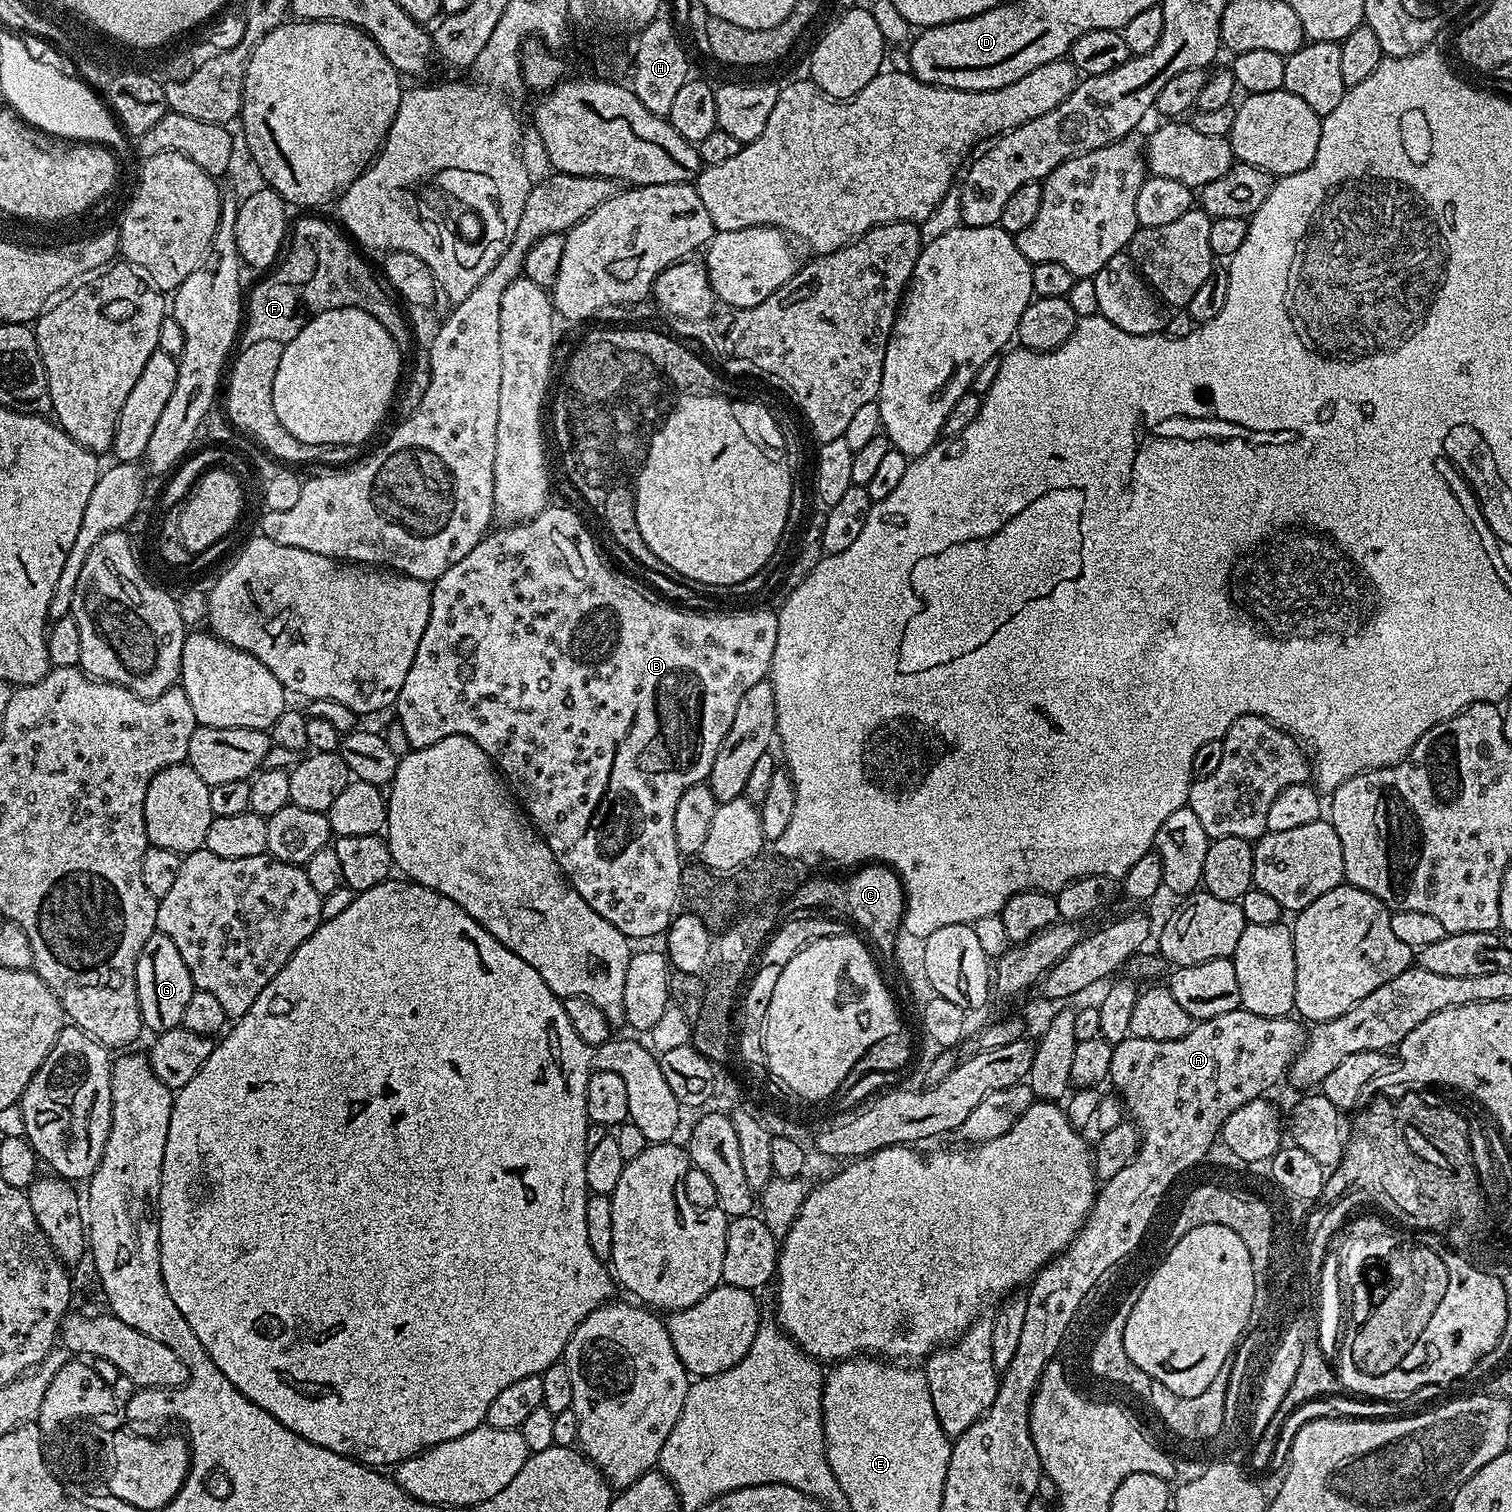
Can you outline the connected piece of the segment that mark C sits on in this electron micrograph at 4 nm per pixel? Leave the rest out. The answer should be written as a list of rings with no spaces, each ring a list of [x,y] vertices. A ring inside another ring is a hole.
[[[868,864],[853,872],[856,873],[846,878],[814,876],[807,879],[789,895],[787,911],[789,908],[792,914],[822,911],[844,918],[848,916],[868,934],[867,939],[881,956],[879,959],[893,961],[897,934],[903,929],[904,921],[904,888],[900,877],[887,865],[881,864]],[[818,908],[822,910],[816,910]]]

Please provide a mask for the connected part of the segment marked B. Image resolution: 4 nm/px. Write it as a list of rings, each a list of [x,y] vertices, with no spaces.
[[[545,507],[543,512],[533,516],[530,520],[500,526],[497,532],[495,530],[489,531],[478,542],[478,546],[474,546],[474,550],[470,550],[470,554],[466,554],[466,558],[462,558],[462,562],[454,562],[454,566],[450,566],[450,570],[446,570],[446,574],[442,574],[434,581],[431,585],[430,622],[426,622],[426,630],[422,630],[422,642],[418,642],[414,662],[410,662],[406,682],[402,682],[402,686],[394,698],[394,713],[396,712],[397,718],[400,719],[400,728],[404,731],[405,738],[408,739],[407,747],[409,749],[415,750],[426,746],[434,746],[434,742],[442,742],[442,738],[447,736],[465,736],[478,746],[482,746],[482,750],[492,760],[501,777],[514,789],[517,801],[528,813],[528,819],[536,825],[536,831],[543,836],[544,841],[550,846],[558,866],[564,871],[564,875],[572,883],[574,890],[578,890],[578,894],[582,894],[582,898],[586,898],[590,910],[602,914],[602,918],[606,918],[606,922],[610,922],[610,926],[618,926],[618,930],[622,930],[624,936],[635,941],[648,934],[658,934],[665,931],[674,919],[674,913],[677,911],[677,909],[675,910],[676,895],[680,892],[680,863],[682,863],[678,842],[674,842],[674,810],[678,807],[682,794],[686,794],[686,790],[690,790],[690,786],[707,781],[710,766],[714,766],[714,754],[718,754],[718,746],[722,746],[722,738],[726,734],[726,730],[730,730],[730,722],[734,718],[734,713],[738,710],[739,697],[746,694],[746,690],[751,686],[752,681],[765,679],[771,673],[774,642],[778,642],[778,618],[776,612],[768,608],[752,608],[749,612],[708,612],[705,616],[700,612],[687,612],[684,608],[675,608],[674,605],[659,600],[654,593],[639,588],[630,577],[615,572],[600,557],[600,552],[596,549],[596,540],[588,533],[588,528],[584,525],[584,520],[578,513],[571,512],[568,508],[552,507]]]

